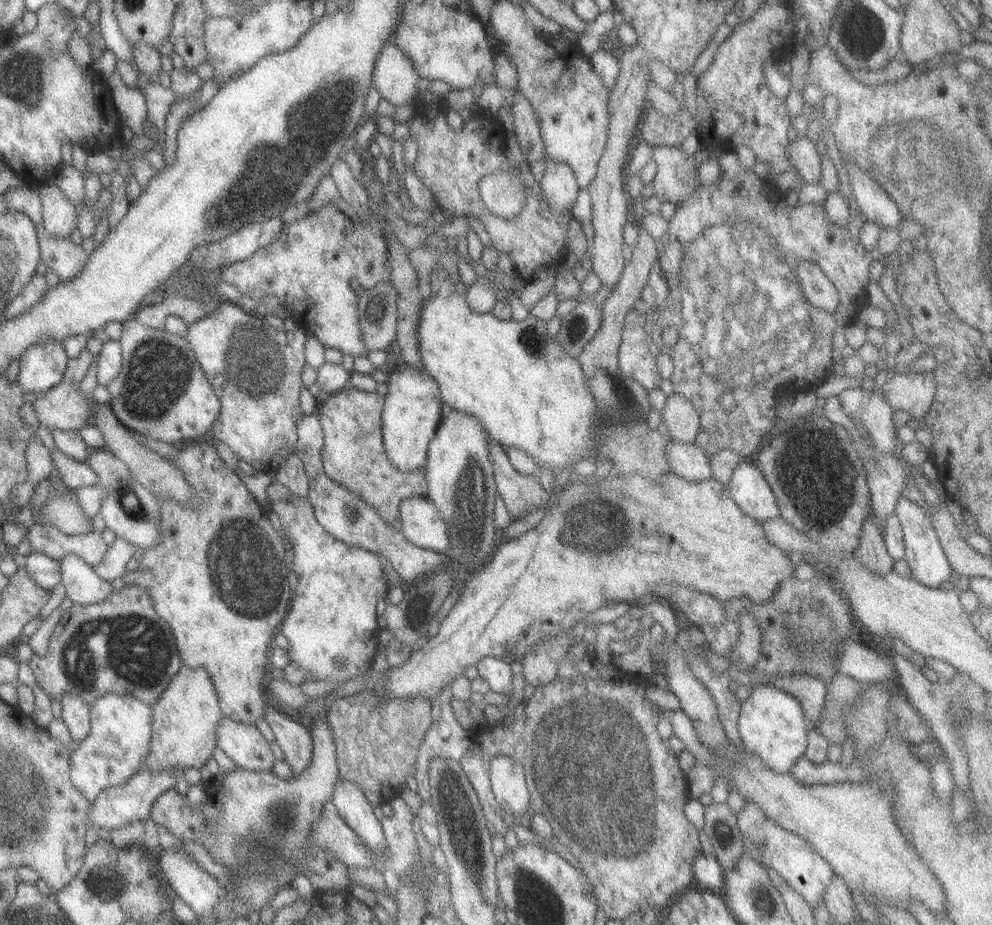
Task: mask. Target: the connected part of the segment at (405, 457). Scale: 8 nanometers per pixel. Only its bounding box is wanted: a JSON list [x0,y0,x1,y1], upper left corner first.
[380,363,442,473]

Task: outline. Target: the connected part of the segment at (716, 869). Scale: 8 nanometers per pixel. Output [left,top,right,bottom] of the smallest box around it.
[691,854,723,896]

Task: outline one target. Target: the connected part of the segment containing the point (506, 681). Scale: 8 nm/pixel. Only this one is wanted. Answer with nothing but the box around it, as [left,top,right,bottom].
[474,656,512,696]

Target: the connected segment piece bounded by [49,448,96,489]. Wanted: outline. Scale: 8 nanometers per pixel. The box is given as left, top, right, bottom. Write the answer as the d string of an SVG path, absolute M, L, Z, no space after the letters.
M54 448L49 456L53 470L56 470L57 476L61 477L63 485L71 489L95 486L96 477L87 464L63 457L57 448Z

